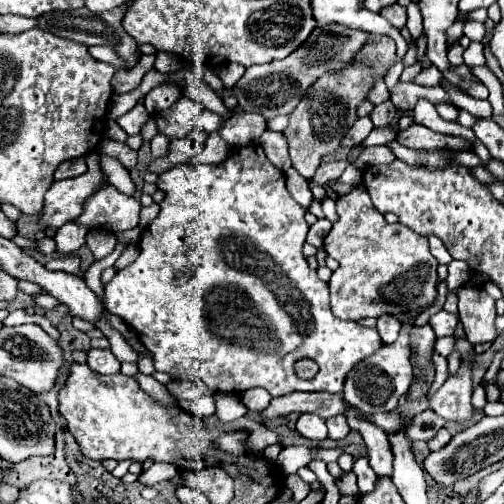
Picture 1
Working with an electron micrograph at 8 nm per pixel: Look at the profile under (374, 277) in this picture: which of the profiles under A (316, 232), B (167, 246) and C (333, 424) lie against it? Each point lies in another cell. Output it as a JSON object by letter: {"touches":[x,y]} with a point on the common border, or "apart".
{"A":{"touches":[326,235]},"B":{"touches":[332,311]},"C":"apart"}

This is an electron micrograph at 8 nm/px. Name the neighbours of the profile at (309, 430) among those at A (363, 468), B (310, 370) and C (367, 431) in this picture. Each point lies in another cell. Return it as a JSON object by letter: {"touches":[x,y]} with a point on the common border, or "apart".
{"A":"apart","B":"apart","C":"apart"}

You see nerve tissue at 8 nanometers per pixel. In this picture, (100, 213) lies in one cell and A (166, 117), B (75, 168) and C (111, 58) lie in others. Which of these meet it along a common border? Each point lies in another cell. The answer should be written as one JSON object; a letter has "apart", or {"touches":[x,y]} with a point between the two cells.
{"A":"apart","B":"apart","C":"apart"}

